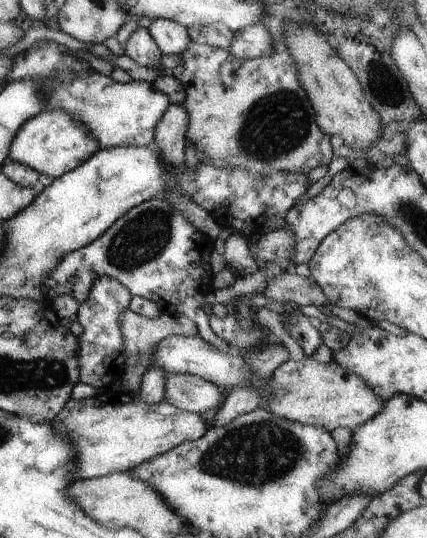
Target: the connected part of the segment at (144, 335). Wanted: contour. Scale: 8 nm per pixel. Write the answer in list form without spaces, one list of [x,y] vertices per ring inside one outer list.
[[[129,308],[120,313],[119,323],[121,333],[125,342],[125,354],[127,361],[125,362],[124,370],[121,374],[119,382],[112,389],[114,394],[121,393],[123,395],[135,394],[137,388],[141,385],[143,374],[150,368],[151,356],[155,352],[157,344],[166,337],[172,335],[196,336],[198,329],[196,323],[188,319],[184,314],[170,315],[163,313],[155,319],[149,319],[143,316],[138,316]]]

